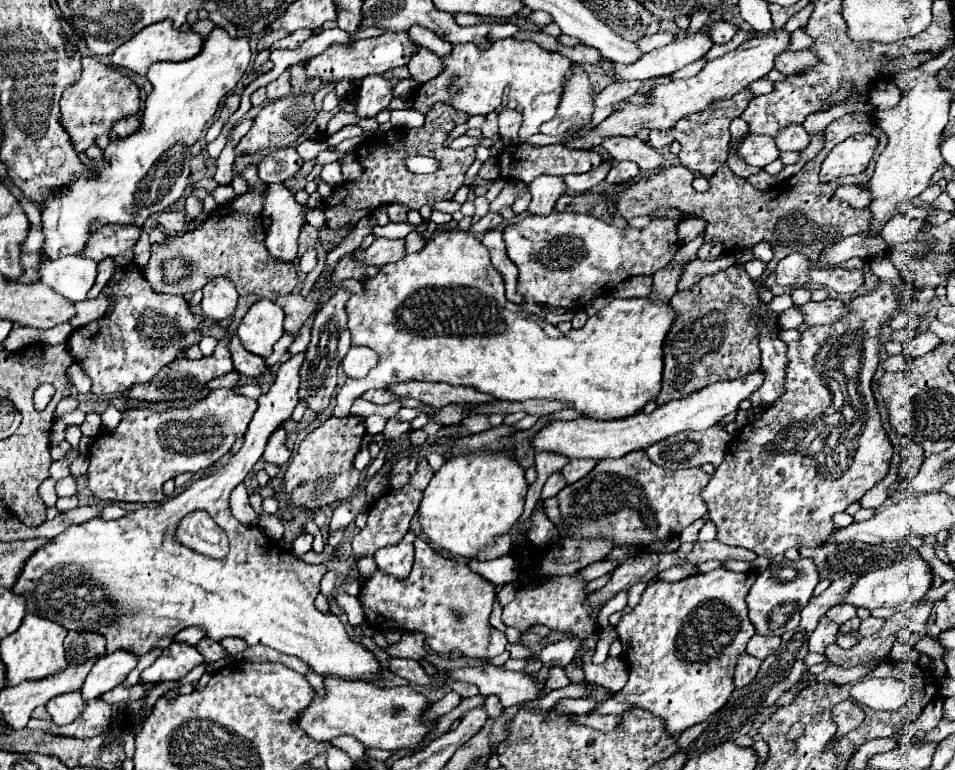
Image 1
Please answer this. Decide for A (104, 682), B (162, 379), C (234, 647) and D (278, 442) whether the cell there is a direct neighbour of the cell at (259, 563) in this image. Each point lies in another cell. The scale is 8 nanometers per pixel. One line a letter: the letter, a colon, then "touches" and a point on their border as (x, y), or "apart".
A: touches (124, 648)
B: apart
C: touches (235, 637)
D: touches (268, 439)

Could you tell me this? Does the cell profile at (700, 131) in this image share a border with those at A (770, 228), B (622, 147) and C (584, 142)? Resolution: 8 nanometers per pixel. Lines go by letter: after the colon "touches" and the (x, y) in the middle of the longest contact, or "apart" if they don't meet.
A: touches (688, 169)
B: touches (650, 145)
C: touches (697, 111)

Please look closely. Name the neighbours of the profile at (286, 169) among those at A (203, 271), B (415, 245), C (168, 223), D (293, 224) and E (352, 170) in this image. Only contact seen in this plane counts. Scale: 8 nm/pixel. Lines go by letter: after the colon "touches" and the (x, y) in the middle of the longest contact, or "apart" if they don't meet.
A: touches (259, 177)
B: apart
C: apart
D: touches (275, 182)
E: apart

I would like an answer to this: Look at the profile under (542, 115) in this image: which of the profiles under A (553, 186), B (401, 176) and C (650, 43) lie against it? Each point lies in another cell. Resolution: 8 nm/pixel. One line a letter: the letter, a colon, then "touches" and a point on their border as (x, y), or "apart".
A: apart
B: touches (451, 105)
C: apart

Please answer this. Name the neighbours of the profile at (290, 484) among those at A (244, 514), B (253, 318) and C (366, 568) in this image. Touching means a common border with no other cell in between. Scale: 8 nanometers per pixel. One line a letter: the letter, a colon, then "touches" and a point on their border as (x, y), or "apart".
A: apart
B: apart
C: apart

